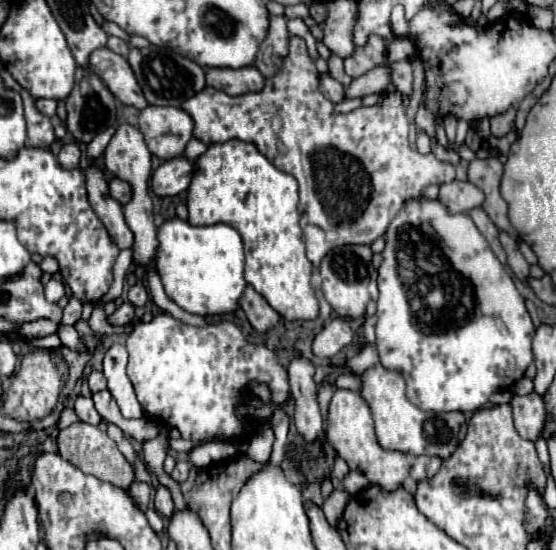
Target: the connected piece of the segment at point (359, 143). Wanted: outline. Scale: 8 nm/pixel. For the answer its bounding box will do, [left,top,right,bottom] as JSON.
[182,37,456,271]

